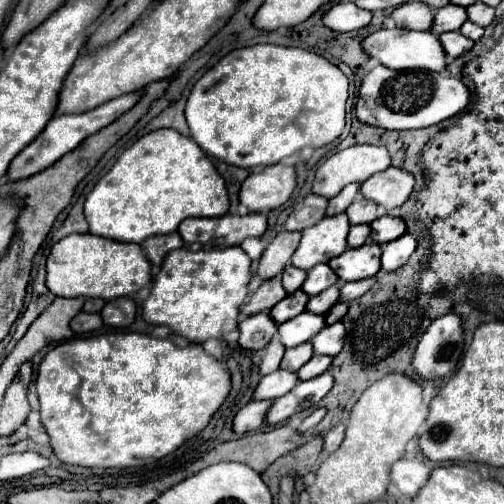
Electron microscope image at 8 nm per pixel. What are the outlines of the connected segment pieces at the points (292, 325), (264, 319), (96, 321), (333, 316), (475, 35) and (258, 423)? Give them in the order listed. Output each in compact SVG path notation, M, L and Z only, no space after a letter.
M303 311L297 317L279 325L279 337L285 347L295 347L309 341L315 333L325 327L325 315Z
M261 311L257 315L249 315L239 323L239 345L245 349L261 351L271 341L271 337L277 333L277 323L271 319L269 313Z
M79 313L73 321L71 321L71 329L77 333L77 335L85 335L85 333L91 333L91 331L97 331L101 327L101 317L95 313L95 315L89 315L89 313Z
M337 303L337 305L333 305L333 307L329 309L329 313L327 313L327 325L335 323L335 321L341 321L341 319L345 317L347 309L349 309L347 303Z
M465 21L459 31L465 33L465 37L469 37L469 39L473 39L473 41L479 41L479 39L483 37L483 27L479 27L479 25L471 23L471 21Z
M263 399L263 401L251 401L249 405L245 405L233 419L233 429L235 433L243 435L249 431L257 431L263 427L265 423L265 415L269 411L269 407L273 405L273 401Z

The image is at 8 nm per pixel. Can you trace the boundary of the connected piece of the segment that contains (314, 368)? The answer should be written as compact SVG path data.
M313 355L311 361L305 363L305 365L297 371L297 375L299 375L299 379L313 379L313 377L325 373L325 371L329 369L331 361L333 361L333 357L329 357L329 355Z

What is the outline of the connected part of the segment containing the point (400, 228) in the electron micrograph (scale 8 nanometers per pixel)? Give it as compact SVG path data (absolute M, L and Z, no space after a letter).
M383 215L371 223L371 237L373 237L373 241L377 241L381 245L381 243L397 239L399 235L405 233L405 229L407 227L405 227L405 221L401 217Z

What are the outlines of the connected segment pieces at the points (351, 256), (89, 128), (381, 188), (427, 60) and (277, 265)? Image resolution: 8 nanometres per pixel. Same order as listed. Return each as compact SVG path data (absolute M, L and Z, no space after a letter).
M365 243L357 249L347 249L329 261L329 267L339 275L341 281L359 281L373 277L381 269L379 265L381 247L377 243Z
M143 91L127 93L127 95L121 95L121 97L115 97L113 101L107 101L105 105L99 105L97 109L91 109L89 113L53 117L53 119L47 123L47 127L43 129L43 133L41 133L31 145L27 145L21 155L15 157L15 161L11 163L11 169L9 169L9 177L11 177L11 179L23 179L23 177L29 177L29 175L35 175L35 173L47 169L47 167L53 165L57 159L61 159L65 153L73 151L83 139L87 139L89 135L101 131L103 127L107 127L109 123L113 123L117 117L121 117L123 113L127 113L127 111L141 99L141 93L143 93Z
M389 167L369 177L369 181L363 181L361 195L365 199L373 199L375 203L383 205L387 211L393 211L407 201L407 197L413 191L413 185L415 177L409 171Z
M381 29L371 33L367 39L363 39L363 49L369 57L379 59L385 67L397 69L397 71L409 71L409 69L427 69L427 71L445 71L447 67L447 55L439 41L439 35L435 33L421 33L421 31L409 31L409 29Z
M281 231L263 251L257 265L257 275L263 281L271 277L279 277L283 267L289 263L293 251L297 249L299 239L301 239L299 231Z

